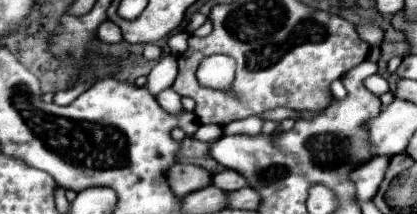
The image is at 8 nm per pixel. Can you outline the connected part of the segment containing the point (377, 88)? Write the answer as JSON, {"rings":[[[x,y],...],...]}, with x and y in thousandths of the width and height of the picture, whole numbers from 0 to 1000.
{"rings":[[[909,346],[885,355],[885,364],[880,364],[871,393],[875,393],[875,411],[880,411],[885,430],[894,430],[894,439],[904,439],[904,449],[914,449],[918,430],[928,430],[928,421],[933,421],[928,374],[923,374],[918,355],[909,355]]]}

